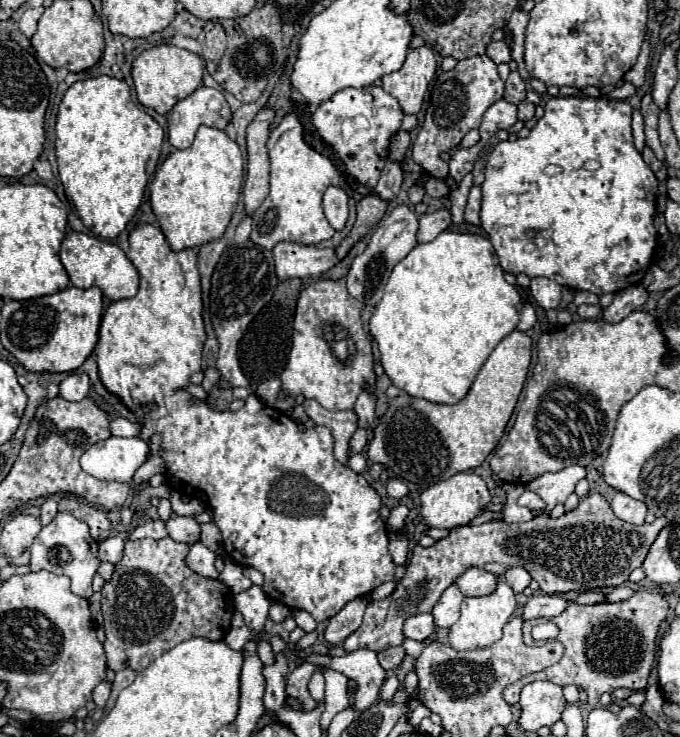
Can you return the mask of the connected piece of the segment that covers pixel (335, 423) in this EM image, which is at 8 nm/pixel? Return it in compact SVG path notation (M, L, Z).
M303 401L305 413L315 421L315 425L325 425L333 431L335 437L335 459L347 467L349 461L349 439L357 429L357 413L353 409L347 411L327 411L319 407L317 401Z

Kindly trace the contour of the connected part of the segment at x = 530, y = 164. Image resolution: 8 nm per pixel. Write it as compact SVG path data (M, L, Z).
M553 97L545 105L545 115L537 121L531 129L529 137L515 139L515 141L501 141L495 145L487 159L485 167L485 181L483 189L483 203L481 203L481 227L487 231L489 241L499 257L499 263L505 273L525 273L527 277L547 277L557 281L559 285L591 291L595 295L617 293L627 285L635 285L643 279L657 243L657 231L653 225L655 215L655 193L657 193L657 179L649 165L643 161L641 153L633 145L631 135L631 105L627 101L605 101L603 97Z

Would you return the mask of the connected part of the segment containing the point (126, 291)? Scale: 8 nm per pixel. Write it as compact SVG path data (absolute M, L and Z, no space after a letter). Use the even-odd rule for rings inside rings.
M71 231L61 243L59 251L61 263L69 275L69 281L73 287L79 289L89 289L89 287L99 287L101 293L113 301L117 299L127 299L133 297L139 289L139 273L133 267L133 263L125 257L125 253L111 241L87 235L87 233L77 233Z

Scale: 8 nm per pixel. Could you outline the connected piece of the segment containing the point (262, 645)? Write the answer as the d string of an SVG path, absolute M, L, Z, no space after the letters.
M261 639L261 641L257 643L257 655L259 655L259 659L261 659L263 665L271 665L271 663L273 663L273 651L271 651L269 641Z

